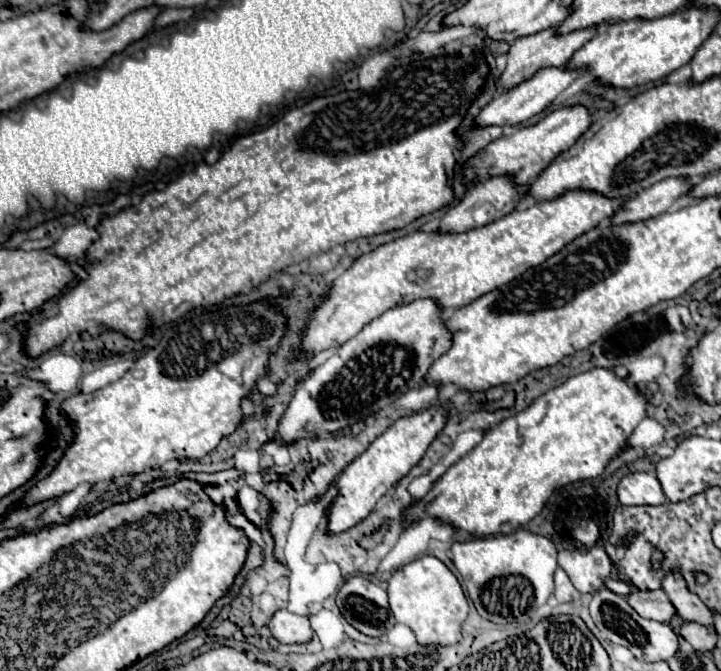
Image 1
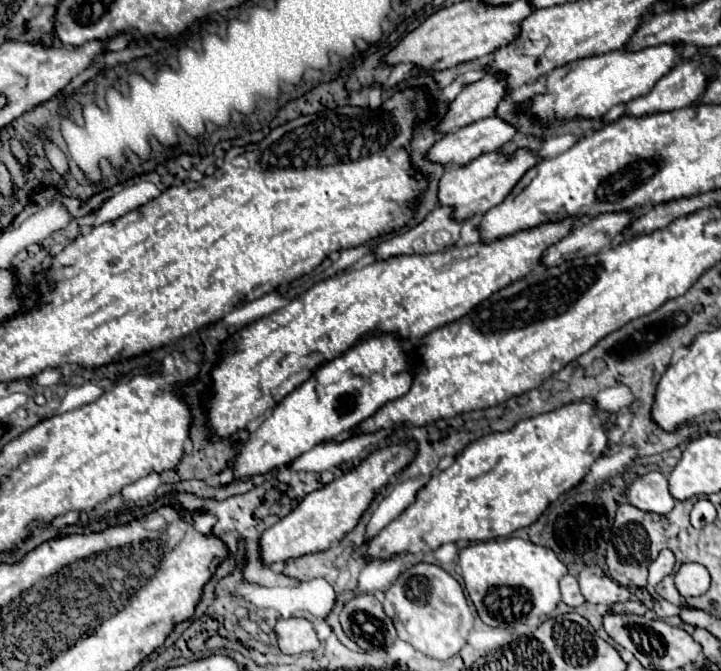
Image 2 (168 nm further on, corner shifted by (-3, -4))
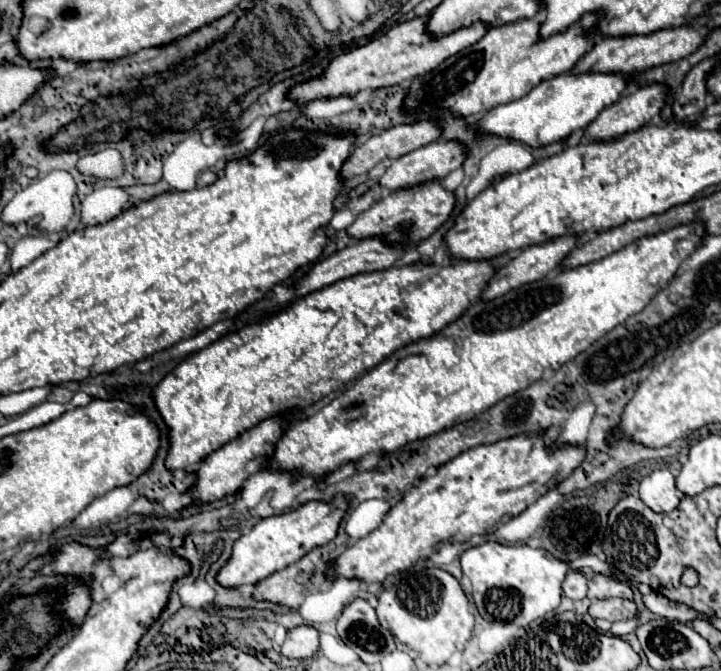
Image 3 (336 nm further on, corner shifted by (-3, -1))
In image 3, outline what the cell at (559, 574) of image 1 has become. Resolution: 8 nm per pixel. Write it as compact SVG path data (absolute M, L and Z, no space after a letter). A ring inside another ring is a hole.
M568 572L562 582L562 592L572 600L586 598L586 578L582 572Z

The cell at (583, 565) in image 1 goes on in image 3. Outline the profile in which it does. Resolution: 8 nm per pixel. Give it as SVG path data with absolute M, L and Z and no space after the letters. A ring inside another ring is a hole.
M594 574L594 576L588 580L588 598L590 598L590 600L612 598L612 596L632 600L632 598L634 598L634 592L632 592L632 588L630 588L628 584L612 578L612 576Z

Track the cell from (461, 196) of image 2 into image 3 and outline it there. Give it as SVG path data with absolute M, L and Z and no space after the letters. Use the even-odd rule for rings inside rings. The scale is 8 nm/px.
M428 180L410 188L400 188L400 190L390 190L386 192L370 210L360 214L356 222L348 228L348 234L354 238L366 238L366 236L386 236L390 242L394 240L404 240L404 236L398 232L398 226L402 222L414 222L410 228L408 240L412 244L418 244L418 240L426 240L430 234L434 234L452 214L456 208L458 198L452 190L446 190L440 180Z

